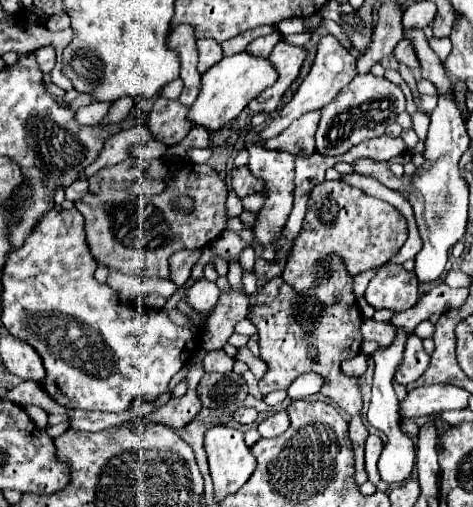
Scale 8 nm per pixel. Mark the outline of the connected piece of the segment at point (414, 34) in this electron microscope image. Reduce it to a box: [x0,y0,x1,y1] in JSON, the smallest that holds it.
[404,29,454,95]

